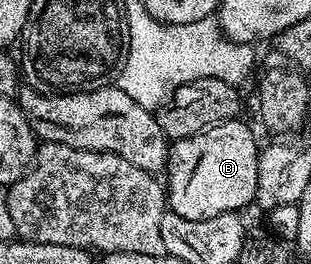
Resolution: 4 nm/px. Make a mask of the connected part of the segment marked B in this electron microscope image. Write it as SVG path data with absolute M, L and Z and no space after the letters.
M244 119L225 120L221 124L212 124L194 136L175 140L169 146L169 159L165 161L164 171L169 172L167 180L168 211L179 214L188 220L206 220L215 218L224 212L240 213L241 208L252 205L257 198L259 182L259 143L253 132L244 124Z

